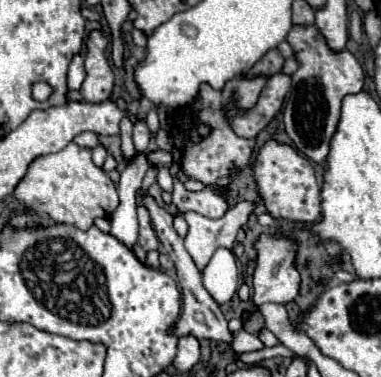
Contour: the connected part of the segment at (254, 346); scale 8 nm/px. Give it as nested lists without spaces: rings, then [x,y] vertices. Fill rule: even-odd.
[[[240,329],[240,331],[234,331],[232,333],[232,349],[234,349],[234,353],[246,353],[246,351],[258,351],[258,349],[262,349],[264,345],[262,345],[262,341],[258,339],[258,335],[252,335],[252,333],[248,333],[248,331],[244,331],[244,329]]]

